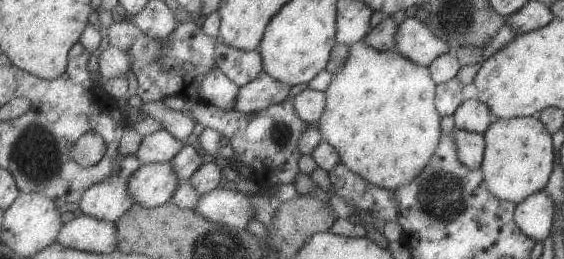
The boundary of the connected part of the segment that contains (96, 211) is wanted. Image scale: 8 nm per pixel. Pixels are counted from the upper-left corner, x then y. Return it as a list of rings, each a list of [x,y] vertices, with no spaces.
[[[127,155],[119,173],[91,186],[84,194],[84,200],[81,201],[83,214],[112,223],[119,221],[136,202],[129,194],[128,182],[142,164],[137,155]]]

